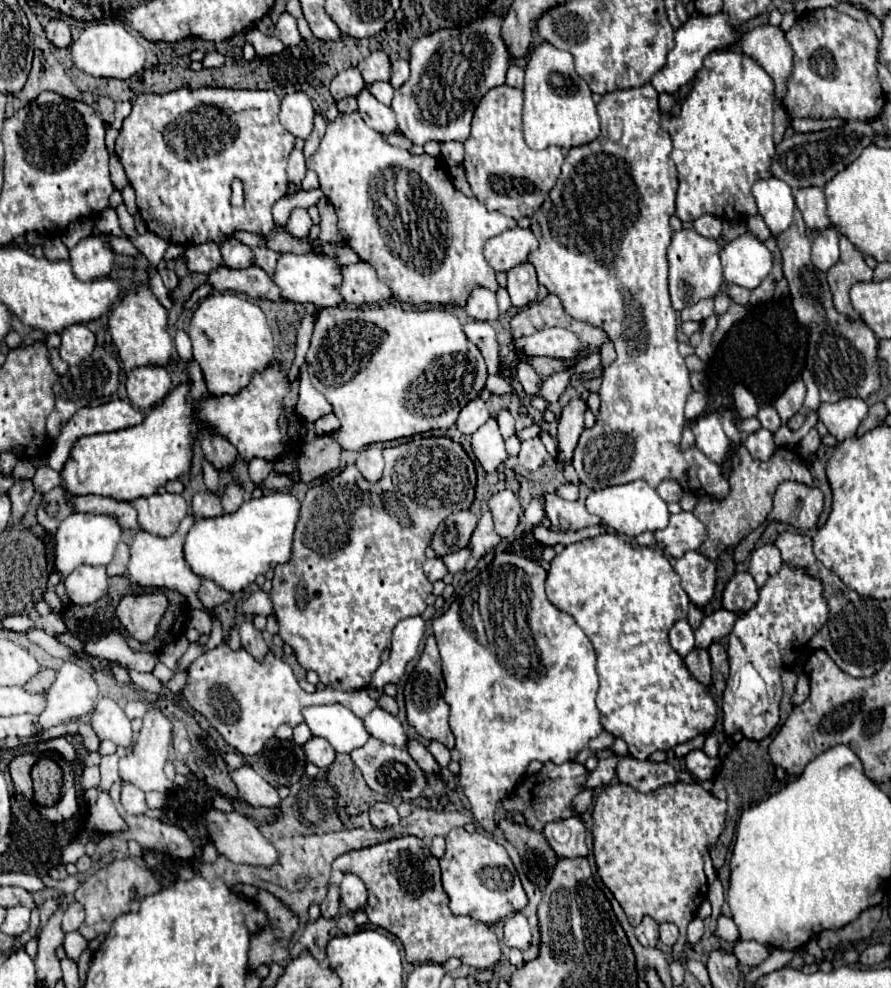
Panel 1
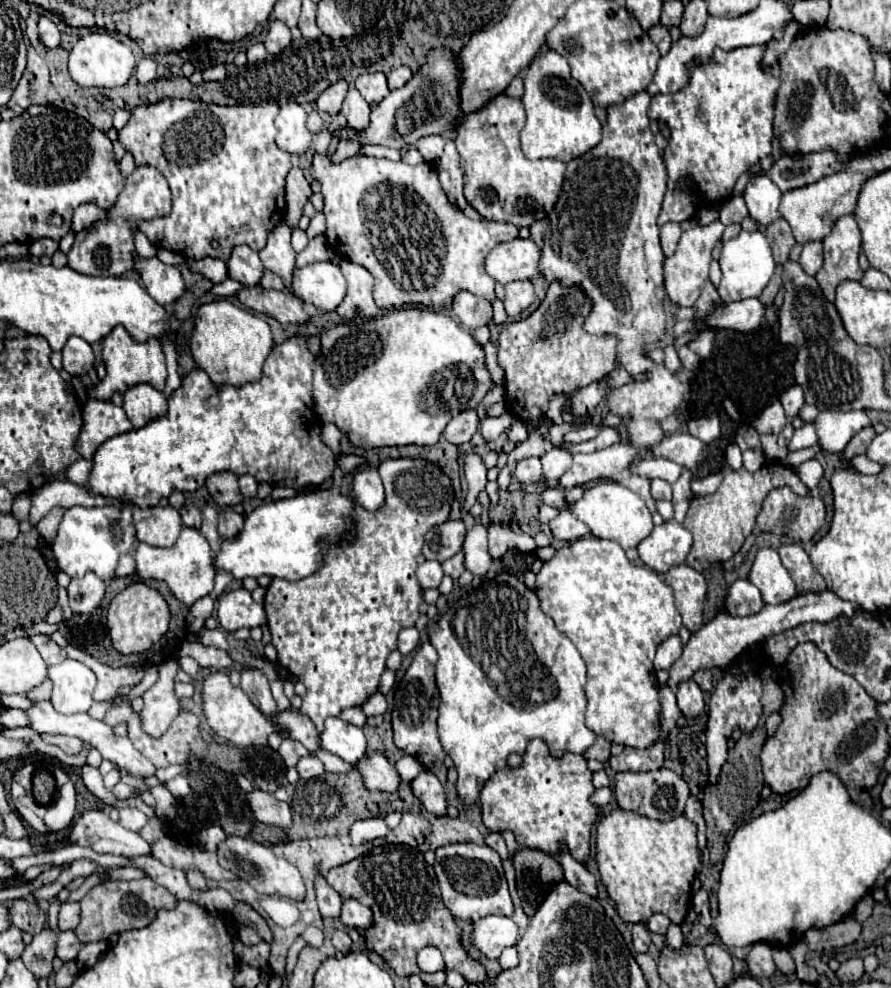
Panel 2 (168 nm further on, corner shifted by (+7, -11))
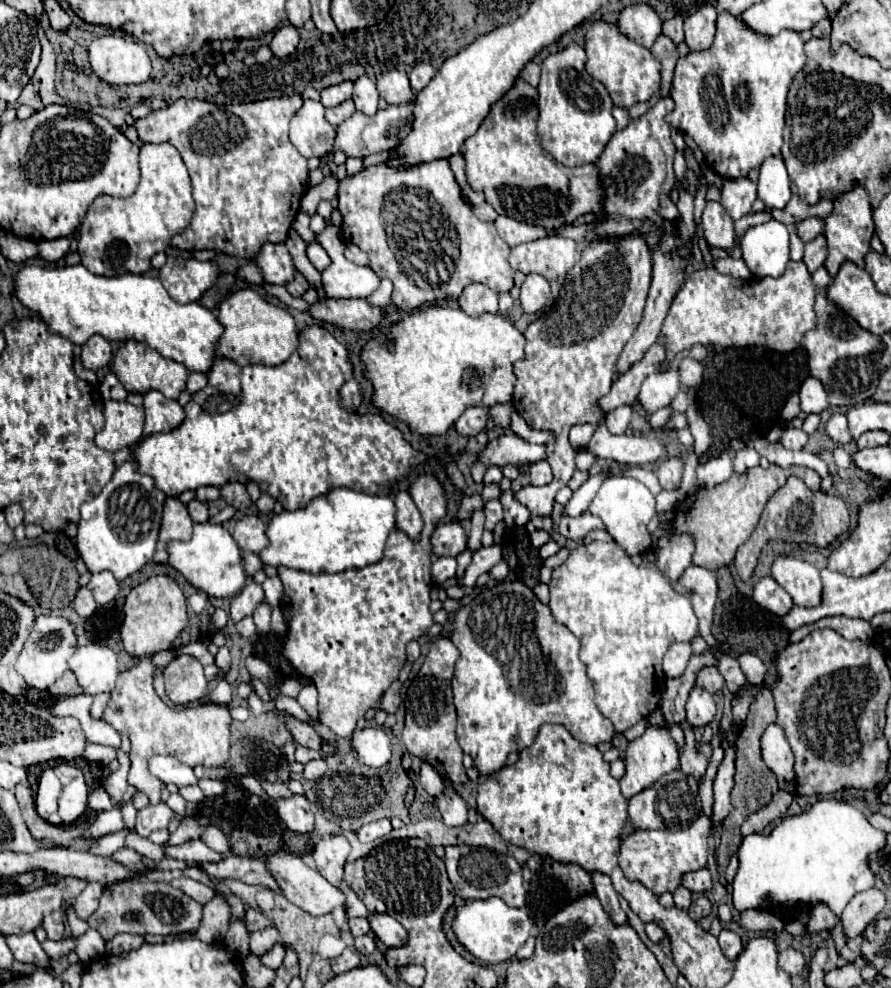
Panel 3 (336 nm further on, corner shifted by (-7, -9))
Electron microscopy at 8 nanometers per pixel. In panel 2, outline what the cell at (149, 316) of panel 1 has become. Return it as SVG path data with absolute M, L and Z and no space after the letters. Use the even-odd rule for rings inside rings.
M116 327L102 341L102 359L104 359L104 365L106 365L106 377L92 388L86 387L86 395L108 401L112 397L112 393L124 393L126 389L134 387L138 383L150 383L152 387L158 387L158 391L164 391L166 359L164 359L162 345L158 343L158 339L138 343L128 335L128 331L124 327Z

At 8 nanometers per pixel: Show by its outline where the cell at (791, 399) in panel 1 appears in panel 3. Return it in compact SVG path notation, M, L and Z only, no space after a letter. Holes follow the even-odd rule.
M808 377L800 387L800 401L802 401L802 411L806 415L822 413L824 409L828 409L828 397L824 393L824 387L814 377Z

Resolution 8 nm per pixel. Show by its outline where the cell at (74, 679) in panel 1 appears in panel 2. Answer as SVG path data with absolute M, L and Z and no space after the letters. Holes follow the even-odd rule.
M64 659L48 669L48 677L54 683L52 705L56 711L68 715L90 709L94 701L92 693L96 687L96 675L88 665L76 659Z

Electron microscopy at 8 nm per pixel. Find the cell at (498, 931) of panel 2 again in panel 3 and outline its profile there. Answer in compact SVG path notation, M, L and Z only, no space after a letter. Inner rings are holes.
M492 897L488 901L470 901L464 907L456 911L454 919L454 933L458 935L458 941L478 959L484 963L504 963L512 959L522 943L530 937L530 927L532 921L526 911L522 909L512 909L504 905L498 897Z

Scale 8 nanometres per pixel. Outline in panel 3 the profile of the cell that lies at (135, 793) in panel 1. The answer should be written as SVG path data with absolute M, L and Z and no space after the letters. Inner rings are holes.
M166 803L148 805L140 809L136 815L136 833L142 837L148 837L156 829L166 829L172 817L178 817L178 815Z

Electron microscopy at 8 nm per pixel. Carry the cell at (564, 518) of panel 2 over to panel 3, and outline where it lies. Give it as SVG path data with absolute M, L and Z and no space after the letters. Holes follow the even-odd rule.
M584 511L580 517L562 517L560 519L560 525L558 525L558 531L560 535L564 535L566 539L584 539L586 533L594 531L594 529L602 529L602 521L600 517L592 515L590 511Z

